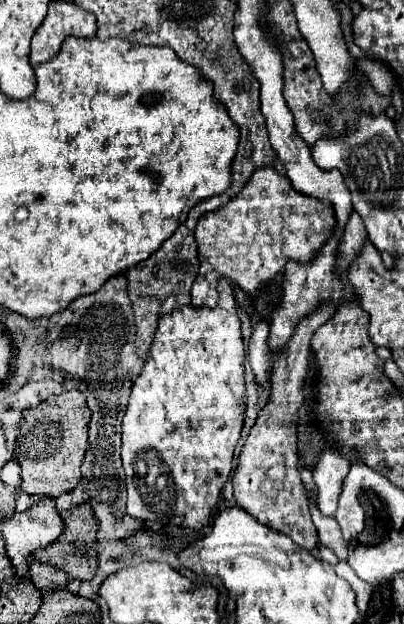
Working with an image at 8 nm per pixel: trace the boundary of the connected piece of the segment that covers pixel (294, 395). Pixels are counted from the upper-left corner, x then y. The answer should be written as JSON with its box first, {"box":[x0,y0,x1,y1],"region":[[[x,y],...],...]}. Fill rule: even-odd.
{"box":[234,307,334,551],"region":[[[320,307],[316,313],[302,319],[294,339],[290,339],[290,349],[276,359],[272,377],[270,377],[270,397],[260,409],[256,423],[252,425],[246,443],[242,445],[238,467],[234,471],[234,499],[236,503],[256,517],[262,525],[268,525],[276,531],[286,533],[294,539],[296,545],[306,551],[314,551],[320,547],[318,531],[310,519],[310,509],[306,495],[302,493],[300,479],[300,455],[298,455],[298,411],[304,405],[304,387],[308,373],[308,357],[310,357],[310,339],[314,331],[330,319],[334,307]]]}

